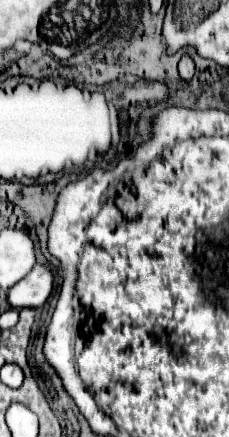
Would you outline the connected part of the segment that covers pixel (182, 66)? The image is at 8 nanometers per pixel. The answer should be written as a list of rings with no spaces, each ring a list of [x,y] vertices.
[[[182,56],[180,64],[178,64],[178,70],[180,70],[180,78],[182,78],[184,82],[190,82],[190,80],[192,80],[192,76],[194,76],[192,58],[188,58],[188,56]]]

